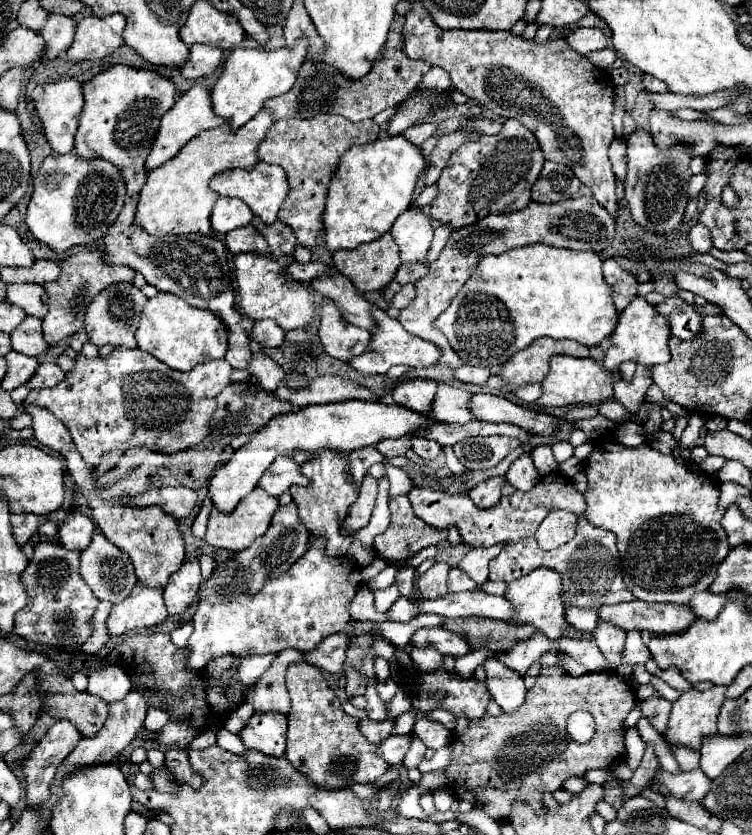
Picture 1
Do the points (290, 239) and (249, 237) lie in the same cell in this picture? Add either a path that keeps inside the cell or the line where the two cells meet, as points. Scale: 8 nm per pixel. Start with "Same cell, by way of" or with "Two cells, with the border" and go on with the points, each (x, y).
Two cells, with the border (251, 225), (254, 225), (258, 232), (266, 239), (271, 255)

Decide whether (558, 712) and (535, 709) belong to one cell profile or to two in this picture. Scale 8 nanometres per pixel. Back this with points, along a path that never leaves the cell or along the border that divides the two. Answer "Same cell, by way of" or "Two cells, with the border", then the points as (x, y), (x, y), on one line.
Same cell, by way of (547, 709)

